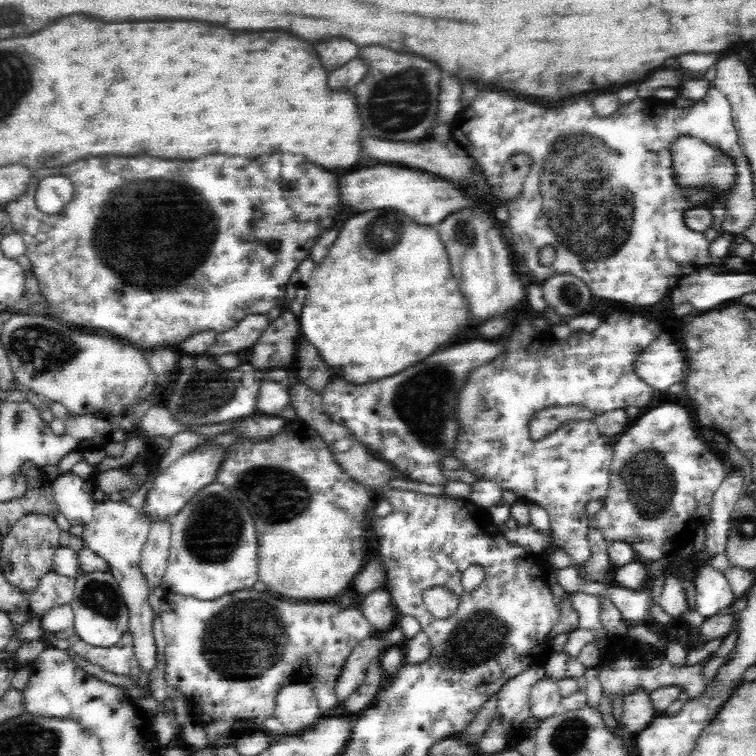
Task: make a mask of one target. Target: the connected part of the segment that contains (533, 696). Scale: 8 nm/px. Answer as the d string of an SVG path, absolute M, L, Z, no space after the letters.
M542 678L530 688L531 716L541 723L559 711L562 700L558 685L549 678Z

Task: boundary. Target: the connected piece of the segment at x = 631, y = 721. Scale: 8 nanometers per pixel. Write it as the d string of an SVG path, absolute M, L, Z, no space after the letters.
M636 689L633 693L627 694L623 698L623 715L620 726L626 733L634 732L634 735L642 732L656 716L659 716L650 693L646 689Z

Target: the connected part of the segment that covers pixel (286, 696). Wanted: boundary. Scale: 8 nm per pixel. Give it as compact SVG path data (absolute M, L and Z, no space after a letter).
M306 683L288 684L276 694L276 728L286 728L286 734L299 735L318 721L319 702Z

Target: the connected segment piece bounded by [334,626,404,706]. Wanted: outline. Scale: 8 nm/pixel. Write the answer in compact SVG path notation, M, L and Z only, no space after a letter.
M394 627L383 633L365 638L356 644L350 652L350 656L344 662L344 668L340 670L340 676L334 686L336 704L342 706L342 702L348 698L364 682L370 662L382 654L389 647L398 646L403 640L403 632L400 627Z

